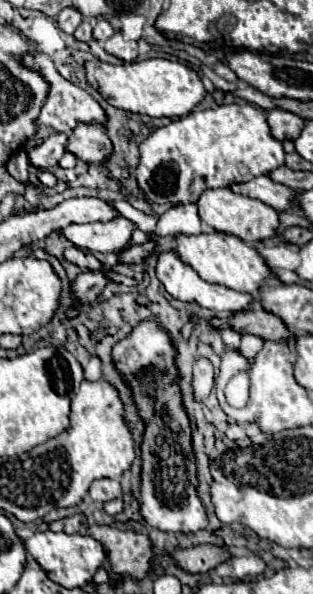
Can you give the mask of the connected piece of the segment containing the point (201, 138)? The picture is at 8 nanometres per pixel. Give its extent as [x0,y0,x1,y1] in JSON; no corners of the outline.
[137,104,285,204]

